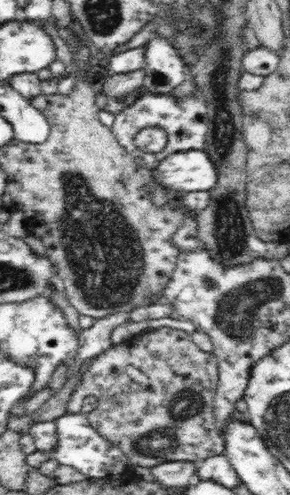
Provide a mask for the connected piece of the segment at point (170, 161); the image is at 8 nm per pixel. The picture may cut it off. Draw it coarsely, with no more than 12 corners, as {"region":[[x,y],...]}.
{"region":[[204,149],[178,151],[153,170],[156,182],[185,193],[213,189],[217,168]]}

